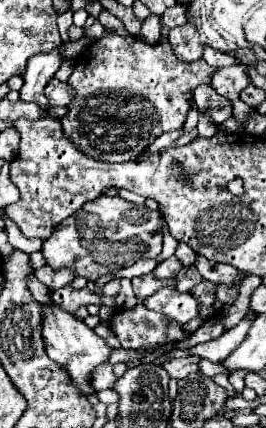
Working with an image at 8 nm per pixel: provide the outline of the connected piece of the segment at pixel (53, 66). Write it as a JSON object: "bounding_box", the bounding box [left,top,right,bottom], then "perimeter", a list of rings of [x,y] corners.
{"bounding_box":[20,47,62,111],"perimeter":[[[56,47],[50,53],[38,53],[30,57],[26,73],[24,73],[24,87],[20,89],[20,99],[36,103],[44,111],[50,109],[48,99],[44,95],[44,87],[48,85],[48,81],[54,77],[54,73],[58,71],[62,63],[60,49],[62,47]]]}

